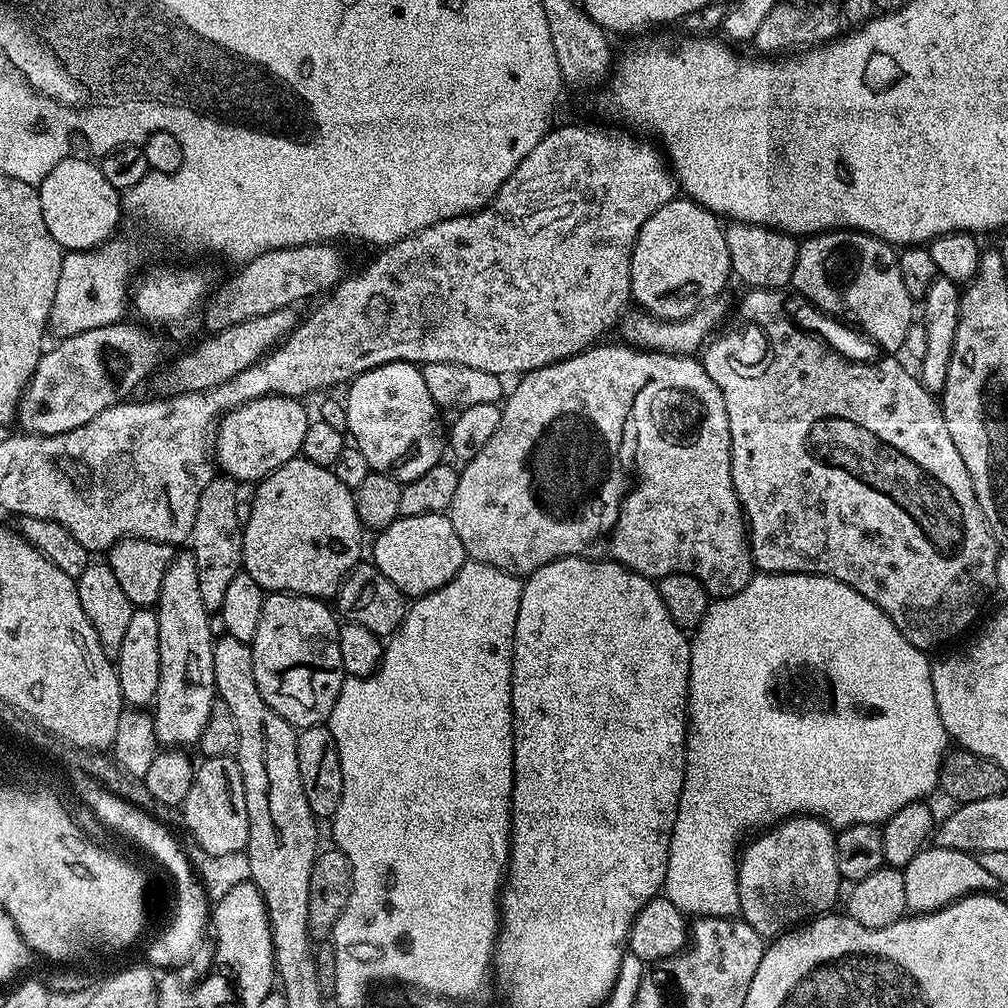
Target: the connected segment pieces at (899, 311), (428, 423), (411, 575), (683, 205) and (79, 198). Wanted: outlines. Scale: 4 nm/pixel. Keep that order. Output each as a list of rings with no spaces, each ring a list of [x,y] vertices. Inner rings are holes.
[[[837,230],[822,232],[807,237],[797,250],[797,264],[794,266],[791,287],[796,287],[810,303],[832,316],[841,316],[852,324],[857,324],[874,343],[885,348],[885,353],[900,352],[906,342],[906,330],[914,322],[912,308],[914,302],[910,294],[906,294],[906,285],[902,282],[902,274],[898,271],[900,257],[897,249],[876,236],[867,236],[864,232]]]
[[[406,360],[390,362],[370,369],[347,385],[348,400],[343,401],[348,423],[347,435],[351,443],[366,457],[374,472],[384,472],[395,480],[407,482],[426,474],[430,466],[441,463],[446,452],[446,432],[440,429],[440,416],[430,390],[426,390],[426,378],[417,365]]]
[[[447,514],[400,516],[377,536],[380,537],[372,544],[371,563],[408,598],[419,598],[446,586],[466,559],[462,538],[454,534],[452,519]]]
[[[687,198],[671,200],[642,226],[630,258],[631,299],[658,320],[681,320],[717,299],[733,275],[721,217]]]
[[[70,154],[38,185],[42,202],[42,218],[54,242],[70,252],[88,252],[91,248],[109,243],[120,224],[121,193],[116,191],[102,174],[99,163],[79,160]]]

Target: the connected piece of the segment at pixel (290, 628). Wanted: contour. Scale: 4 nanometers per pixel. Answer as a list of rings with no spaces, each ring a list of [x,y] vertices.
[[[290,592],[265,595],[258,634],[250,645],[258,694],[297,730],[327,721],[346,679],[338,616],[324,604],[315,596],[293,596]]]

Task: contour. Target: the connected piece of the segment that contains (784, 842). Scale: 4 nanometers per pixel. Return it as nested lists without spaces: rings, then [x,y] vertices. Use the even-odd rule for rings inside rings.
[[[799,815],[782,820],[753,835],[743,845],[736,873],[742,919],[758,930],[760,936],[782,936],[793,926],[835,909],[832,907],[842,887],[836,857],[836,832],[814,816]]]

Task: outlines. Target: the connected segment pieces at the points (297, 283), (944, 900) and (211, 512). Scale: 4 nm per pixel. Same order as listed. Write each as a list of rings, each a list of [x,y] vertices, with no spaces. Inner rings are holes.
[[[331,243],[323,244],[303,244],[297,248],[279,248],[258,254],[258,258],[247,261],[244,268],[237,276],[232,276],[216,293],[207,297],[203,305],[204,324],[208,327],[209,333],[221,332],[235,324],[241,324],[252,316],[261,316],[262,314],[274,314],[274,310],[291,308],[299,305],[299,300],[308,300],[311,296],[319,297],[321,294],[327,294],[344,279],[346,269],[344,269],[344,256]]]
[[[935,846],[924,847],[914,858],[910,858],[910,862],[902,870],[906,882],[908,912],[937,912],[939,908],[945,908],[962,896],[991,893],[995,889],[992,887],[996,884],[996,876],[980,860],[983,859],[977,858],[971,852]]]
[[[223,474],[213,475],[212,481],[198,498],[198,514],[194,518],[190,550],[198,566],[198,590],[202,593],[202,606],[209,614],[219,613],[230,581],[242,570],[244,562],[244,537],[242,516],[236,513],[237,481]]]

